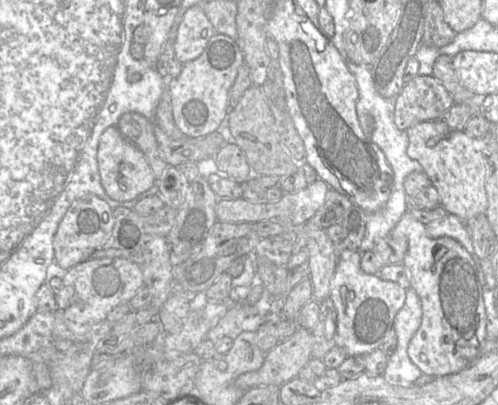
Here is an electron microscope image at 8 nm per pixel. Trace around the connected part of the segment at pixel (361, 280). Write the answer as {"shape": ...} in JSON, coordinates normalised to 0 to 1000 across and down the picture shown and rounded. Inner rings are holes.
{"shape":[[[721,620],[687,622],[663,696],[661,738],[677,768],[673,847],[697,879],[729,879],[759,862],[777,840],[791,785],[815,738],[817,714],[795,696],[729,672],[723,659],[725,635]]]}

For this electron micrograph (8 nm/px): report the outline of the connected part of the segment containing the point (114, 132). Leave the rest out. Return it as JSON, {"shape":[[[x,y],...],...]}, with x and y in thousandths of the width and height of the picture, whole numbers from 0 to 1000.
{"shape":[[[219,311],[203,331],[195,395],[203,457],[215,481],[233,496],[265,494],[301,467],[311,452],[311,437],[293,385],[247,338],[233,311]]]}

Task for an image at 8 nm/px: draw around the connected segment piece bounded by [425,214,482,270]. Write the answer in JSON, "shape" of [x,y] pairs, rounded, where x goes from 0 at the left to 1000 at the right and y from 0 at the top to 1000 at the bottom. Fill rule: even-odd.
{"shape":[[[898,528],[882,543],[853,556],[857,580],[863,588],[906,585],[920,595],[948,632],[956,654],[968,667],[964,642],[952,625],[946,583],[936,551],[912,528]]]}

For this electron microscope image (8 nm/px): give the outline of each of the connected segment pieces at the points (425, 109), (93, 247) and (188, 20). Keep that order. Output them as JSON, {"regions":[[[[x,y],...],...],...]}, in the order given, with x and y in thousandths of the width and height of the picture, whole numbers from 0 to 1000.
{"regions":[[[[835,185],[793,242],[791,304],[815,323],[843,301],[880,296],[910,257],[902,227],[869,185]]],[[[189,479],[151,491],[118,551],[106,593],[108,647],[137,667],[177,642],[219,590],[229,558],[227,519],[219,504]]],[[[406,7],[384,15],[369,32],[355,74],[349,143],[365,158],[394,146],[430,84],[430,69],[406,22]]]]}

